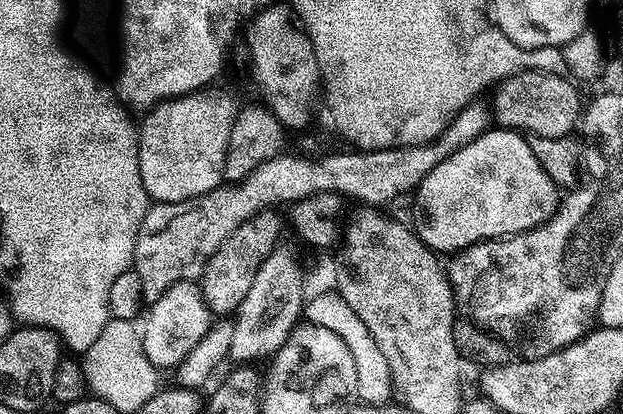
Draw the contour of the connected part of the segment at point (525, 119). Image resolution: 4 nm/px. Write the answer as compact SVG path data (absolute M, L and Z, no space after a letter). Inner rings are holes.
M522 71L497 83L491 92L490 115L499 126L528 135L572 135L582 119L582 102L571 78L538 71Z

